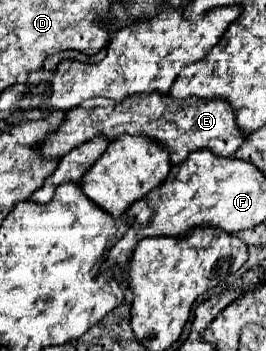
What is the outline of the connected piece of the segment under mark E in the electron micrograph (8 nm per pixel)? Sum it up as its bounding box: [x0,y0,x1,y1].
[41,93,245,163]

